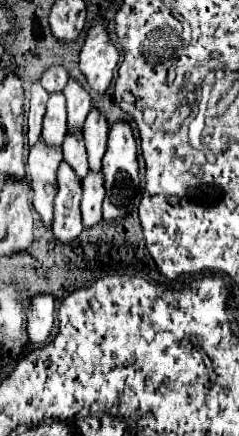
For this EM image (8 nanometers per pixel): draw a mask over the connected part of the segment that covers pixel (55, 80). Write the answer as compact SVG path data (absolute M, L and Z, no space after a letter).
M51 67L51 69L47 69L47 73L43 73L41 85L47 93L63 93L67 79L69 79L69 75L63 67Z

